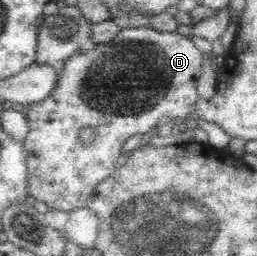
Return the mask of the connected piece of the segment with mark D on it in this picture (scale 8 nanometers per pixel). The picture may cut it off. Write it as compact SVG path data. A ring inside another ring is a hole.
M120 28L120 31L106 43L89 44L84 49L79 50L70 55L68 59L63 63L63 69L58 74L58 79L54 85L54 89L42 99L42 101L36 101L30 105L30 110L25 115L27 124L30 131L27 133L25 140L23 141L24 148L27 151L27 172L28 172L28 195L33 195L36 200L44 202L50 210L61 210L70 212L75 208L87 207L88 199L94 190L94 187L104 179L114 174L116 169L116 159L124 154L122 146L125 141L136 134L143 134L148 137L152 134L154 125L159 122L171 122L172 120L183 120L190 118L190 120L196 120L200 128L202 128L209 135L209 144L217 147L218 149L228 149L228 143L230 143L231 137L215 123L200 119L196 114L196 104L199 101L198 91L196 90L196 83L202 75L202 53L194 46L190 37L182 36L179 32L161 32L152 28ZM85 126L93 127L95 131L95 138L92 143L82 143L78 140L78 131Z

